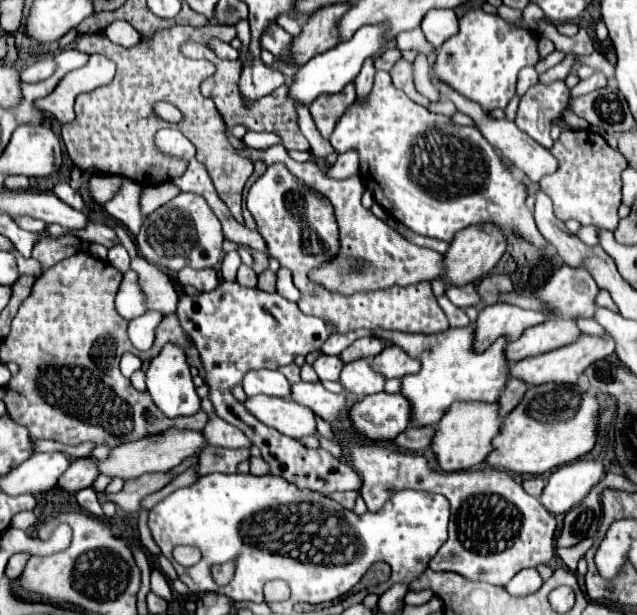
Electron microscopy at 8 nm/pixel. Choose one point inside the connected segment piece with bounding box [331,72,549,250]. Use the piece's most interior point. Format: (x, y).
(436, 178)

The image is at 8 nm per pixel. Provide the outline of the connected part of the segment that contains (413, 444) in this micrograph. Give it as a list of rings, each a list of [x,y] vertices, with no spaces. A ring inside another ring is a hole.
[[[411,426],[395,438],[395,444],[411,452],[421,452],[431,446],[431,438],[435,436],[435,430],[437,430],[435,426]]]

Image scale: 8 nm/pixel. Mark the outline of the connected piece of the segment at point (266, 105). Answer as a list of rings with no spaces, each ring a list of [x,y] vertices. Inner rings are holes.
[[[194,42],[185,43],[181,52],[193,59],[207,59],[209,62],[215,64],[217,72],[213,76],[209,76],[207,80],[203,80],[201,84],[201,94],[211,98],[215,102],[215,106],[219,108],[223,120],[227,126],[233,126],[233,124],[245,124],[249,130],[253,132],[275,132],[277,136],[281,136],[281,140],[285,142],[285,148],[297,148],[297,150],[311,150],[309,142],[305,140],[305,136],[301,134],[299,126],[297,126],[297,116],[295,116],[295,108],[293,108],[293,102],[289,100],[287,96],[287,90],[289,86],[283,84],[279,86],[277,90],[273,90],[267,98],[259,98],[255,102],[245,102],[245,98],[241,96],[239,92],[239,60],[235,62],[229,62],[229,60],[221,60],[217,58],[211,50],[207,50],[205,46]]]

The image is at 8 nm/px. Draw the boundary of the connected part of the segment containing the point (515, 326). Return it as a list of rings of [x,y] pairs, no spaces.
[[[489,304],[479,312],[479,320],[475,322],[475,350],[479,350],[479,352],[487,350],[499,336],[505,336],[509,340],[517,340],[527,328],[537,326],[545,320],[547,318],[535,310],[523,310],[513,304]]]

